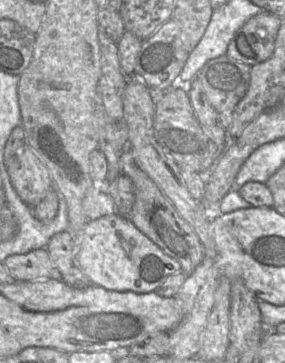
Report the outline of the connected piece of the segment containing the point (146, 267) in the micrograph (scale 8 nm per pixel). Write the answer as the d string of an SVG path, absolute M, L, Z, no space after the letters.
M117 214L86 224L77 262L94 286L117 292L155 293L168 277L182 272L176 259L166 255L130 219Z

